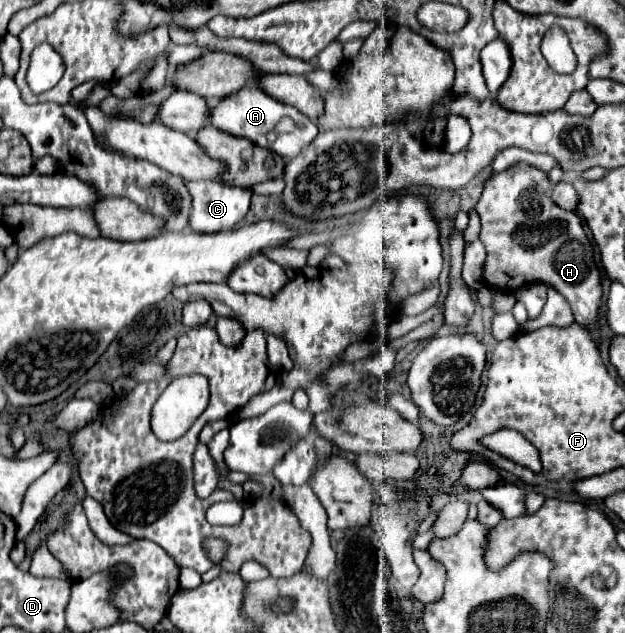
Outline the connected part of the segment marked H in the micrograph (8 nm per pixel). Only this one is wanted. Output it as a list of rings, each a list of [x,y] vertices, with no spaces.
[[[515,164],[509,170],[495,172],[489,176],[489,180],[485,182],[483,196],[475,206],[481,216],[479,240],[487,248],[487,258],[483,264],[483,282],[503,292],[519,290],[521,286],[531,282],[543,282],[555,288],[569,302],[577,324],[591,328],[595,324],[601,300],[601,274],[595,264],[595,248],[587,240],[579,216],[553,204],[551,190],[553,184],[549,182],[547,174],[529,164]]]

